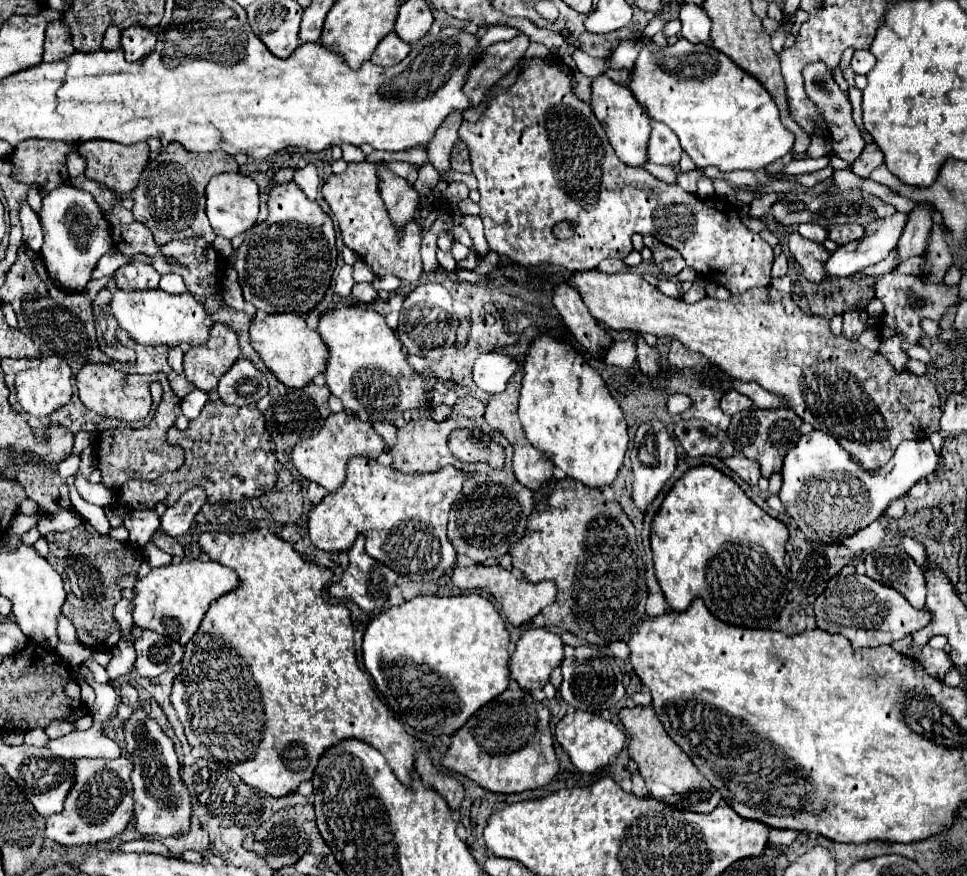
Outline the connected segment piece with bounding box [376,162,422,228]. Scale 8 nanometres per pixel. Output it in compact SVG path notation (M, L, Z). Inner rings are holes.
M376 162L376 174L380 182L380 198L384 200L392 224L396 228L404 228L408 222L416 220L422 196L414 190L414 186L408 180L396 176L386 162Z

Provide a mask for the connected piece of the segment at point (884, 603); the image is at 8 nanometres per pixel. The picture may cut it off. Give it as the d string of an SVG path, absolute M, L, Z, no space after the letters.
M854 566L842 568L828 582L826 590L814 602L814 616L816 628L828 634L844 636L854 648L874 648L880 644L892 644L894 640L900 640L916 632L916 628L924 628L924 624L928 624L928 610L916 612L916 608L912 608L908 600L896 594L894 588L882 586L866 574L858 574Z

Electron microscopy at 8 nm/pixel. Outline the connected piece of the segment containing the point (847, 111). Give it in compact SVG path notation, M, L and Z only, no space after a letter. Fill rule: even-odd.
M812 62L804 68L802 72L804 76L804 90L806 90L806 96L814 102L818 114L826 120L828 124L828 130L830 130L830 138L832 138L832 150L836 152L836 156L840 156L842 160L846 160L848 164L854 162L862 148L864 148L864 138L860 136L860 130L858 126L854 124L852 120L852 104L848 100L848 94L840 90L840 86L836 84L832 72L828 70L828 66L824 62Z

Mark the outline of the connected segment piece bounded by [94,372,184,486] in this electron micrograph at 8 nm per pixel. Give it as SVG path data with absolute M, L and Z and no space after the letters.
M158 372L158 382L164 388L164 396L160 406L155 410L148 426L140 430L132 430L130 426L116 426L110 430L104 430L98 434L98 440L94 444L94 452L98 458L98 470L102 472L102 484L106 486L122 486L130 478L142 478L142 480L154 480L162 476L164 472L174 472L184 464L184 448L174 446L166 440L168 428L174 426L177 415L180 414L180 398L172 392L168 376L164 372Z

